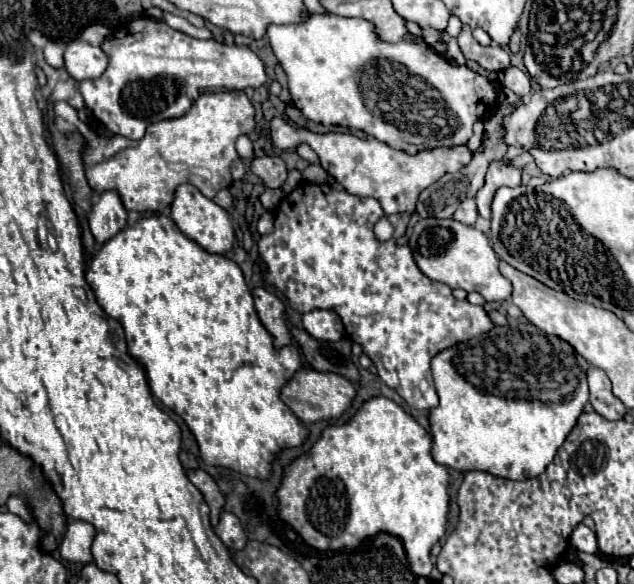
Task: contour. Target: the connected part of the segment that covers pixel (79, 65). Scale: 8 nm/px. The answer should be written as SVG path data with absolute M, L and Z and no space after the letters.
M74 39L64 51L64 69L72 79L98 79L108 67L108 57L100 47L92 47L82 39Z

